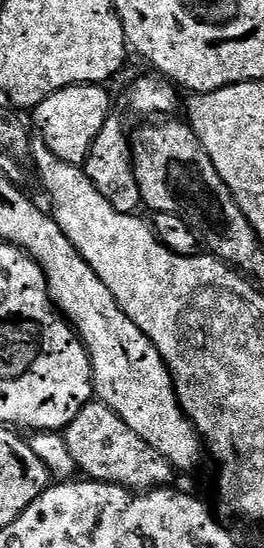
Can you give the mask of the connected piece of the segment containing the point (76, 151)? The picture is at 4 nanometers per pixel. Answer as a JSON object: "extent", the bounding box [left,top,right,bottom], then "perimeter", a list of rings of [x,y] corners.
{"extent":[31,84,111,167],"perimeter":[[[101,84],[68,86],[47,96],[47,100],[40,102],[32,111],[31,122],[40,141],[45,142],[51,148],[51,152],[59,156],[59,160],[84,167],[91,152],[91,144],[95,144],[95,138],[111,118],[109,94],[105,89],[106,87]]]}

